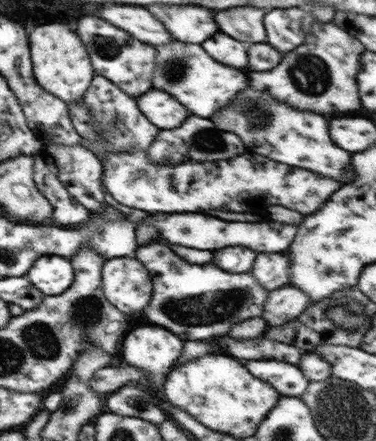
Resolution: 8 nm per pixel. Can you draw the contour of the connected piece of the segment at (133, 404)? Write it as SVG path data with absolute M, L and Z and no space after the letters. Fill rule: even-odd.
M122 387L104 400L106 401L104 410L116 415L138 417L157 425L170 419L169 415L166 417L165 411L162 415L162 409L158 407L157 399L151 391L142 391L136 387Z

